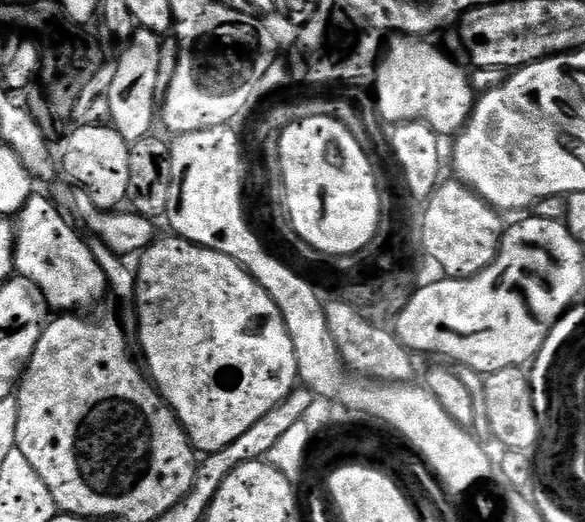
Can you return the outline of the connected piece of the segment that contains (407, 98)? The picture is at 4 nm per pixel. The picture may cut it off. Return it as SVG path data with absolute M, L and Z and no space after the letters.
M397 37L388 44L375 68L377 107L389 125L420 120L439 136L453 137L473 112L475 90L470 83L470 72L429 43L432 42L421 37Z

